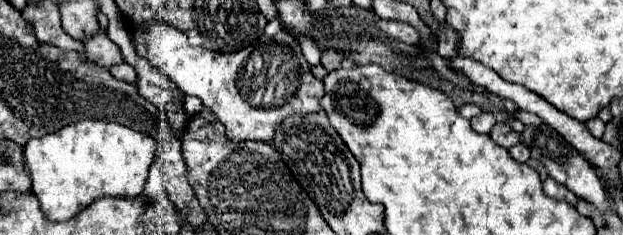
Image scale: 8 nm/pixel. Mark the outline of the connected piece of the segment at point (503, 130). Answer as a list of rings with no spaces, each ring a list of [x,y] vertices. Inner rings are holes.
[[[496,124],[496,126],[492,128],[492,132],[490,132],[490,138],[492,138],[498,146],[502,146],[502,148],[512,148],[514,144],[518,144],[520,134],[514,132],[508,124]]]

